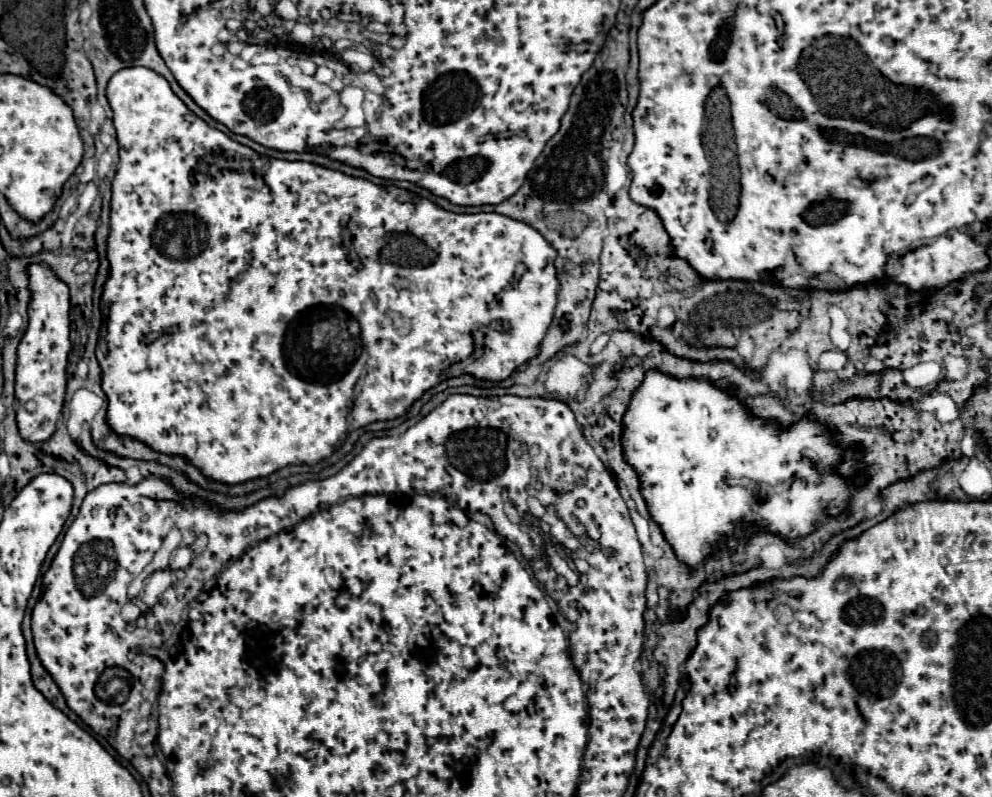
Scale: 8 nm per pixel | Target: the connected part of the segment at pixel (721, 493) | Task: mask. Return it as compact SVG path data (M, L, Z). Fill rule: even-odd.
M649 371L625 413L625 439L621 441L627 463L641 475L641 493L647 499L651 517L663 529L677 559L689 567L705 561L715 543L735 547L737 543L731 535L743 519L793 539L811 533L821 513L839 515L851 493L851 485L831 473L831 467L843 457L843 449L831 441L821 423L805 417L791 429L779 431L775 423L751 419L747 407L703 379L679 381L659 371ZM755 499L761 503L759 511L751 509Z

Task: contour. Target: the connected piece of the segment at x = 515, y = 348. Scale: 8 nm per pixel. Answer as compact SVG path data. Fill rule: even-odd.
M127 67L117 71L117 75L113 75L107 83L107 101L113 109L113 125L117 129L119 165L111 183L111 219L107 237L109 277L101 293L101 301L109 309L105 337L107 357L99 361L99 365L101 389L109 399L107 425L113 433L141 441L153 451L179 455L211 481L239 485L251 479L269 477L287 465L317 465L335 453L351 431L375 421L403 417L425 391L445 379L467 373L485 381L505 381L519 365L531 361L539 353L539 345L553 321L561 283L555 269L557 251L531 225L499 213L451 213L429 199L399 187L381 187L363 177L351 177L307 161L267 159L267 163L259 169L257 153L253 149L231 141L225 133L209 127L203 119L197 119L197 115L191 113L171 91L169 83L147 67ZM219 149L223 151L223 157L233 159L225 169L217 169L211 163L213 151ZM313 305L339 305L359 323L363 351L351 369L333 369L333 359L329 359L321 347L317 347L317 369L313 369L313 347L285 347L287 343L283 343L283 335L289 323L295 315ZM387 311L407 317L411 321L411 333L401 335ZM475 329L483 329L481 349L477 349L475 343ZM151 333L157 333L153 341L147 339Z

